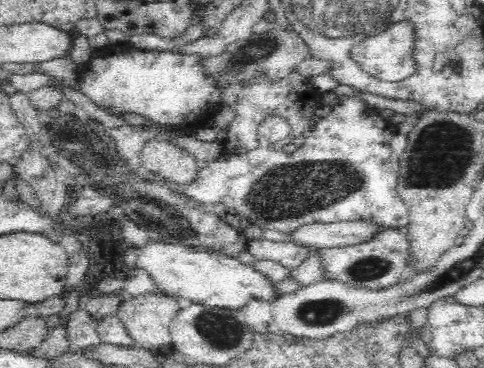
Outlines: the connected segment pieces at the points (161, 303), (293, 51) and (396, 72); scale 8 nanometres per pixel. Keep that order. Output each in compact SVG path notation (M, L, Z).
M148 293L126 298L116 316L134 342L153 351L171 344L169 324L180 310L174 297Z
M279 25L264 34L253 33L252 36L243 40L232 42L218 56L201 58L202 67L206 74L215 78L218 87L226 89L231 85L246 85L256 74L265 74L271 80L286 78L296 70L298 64L310 58L310 49L298 33L292 31L292 26Z
M408 20L392 25L382 33L371 35L354 45L350 52L350 59L358 63L361 70L377 79L388 82L400 82L416 72L416 59L414 59L414 46L416 46L416 26Z

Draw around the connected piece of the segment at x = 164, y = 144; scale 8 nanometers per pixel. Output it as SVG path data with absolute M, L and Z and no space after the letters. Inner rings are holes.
M155 138L146 140L140 157L142 170L147 169L154 175L158 175L166 180L172 180L178 184L192 182L192 180L196 179L197 171L199 170L193 156L170 140L156 140Z

